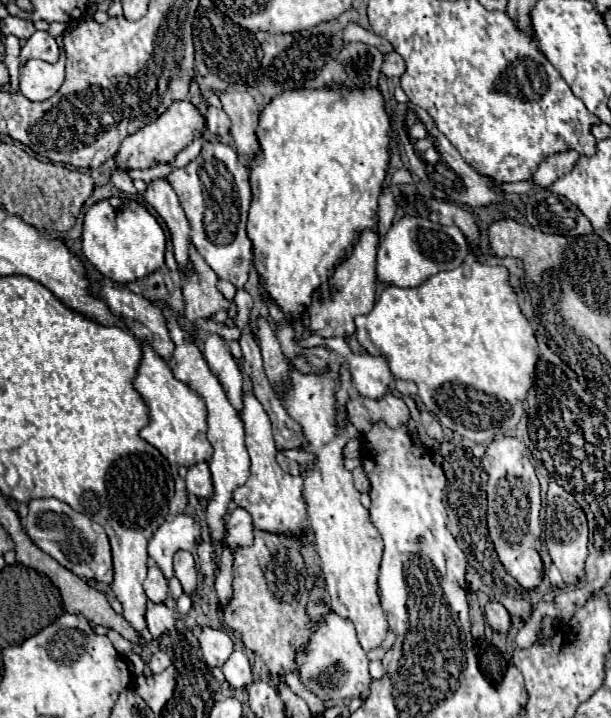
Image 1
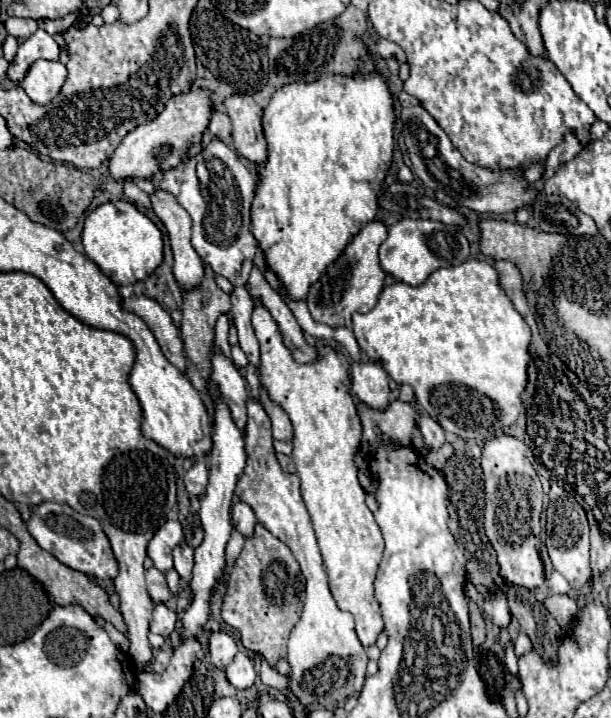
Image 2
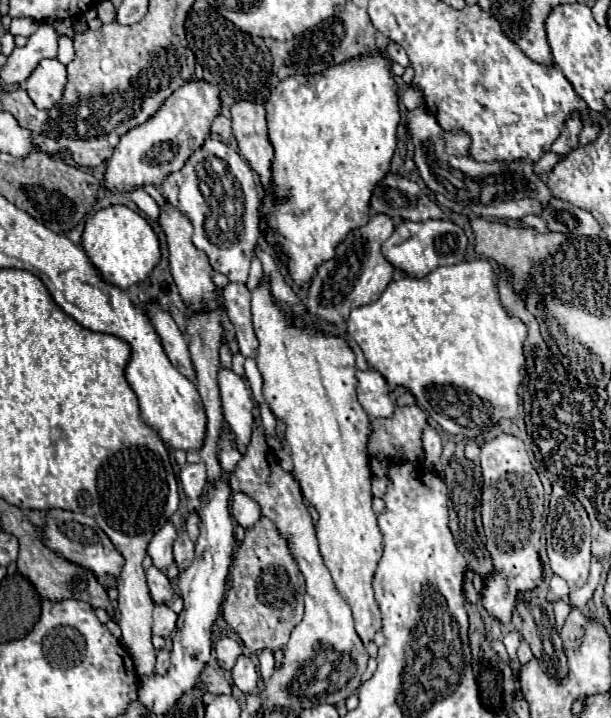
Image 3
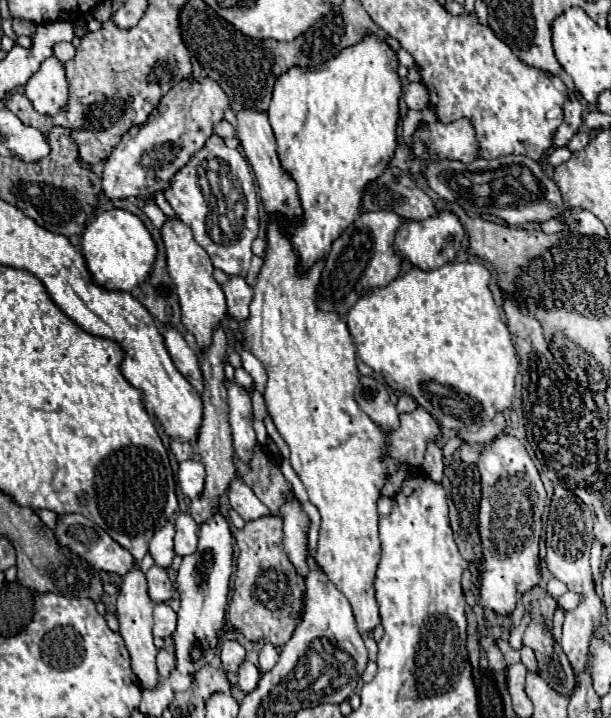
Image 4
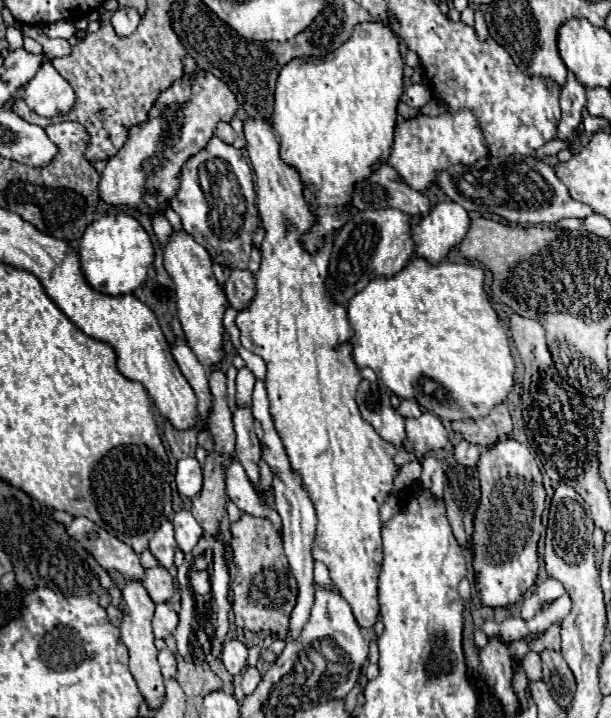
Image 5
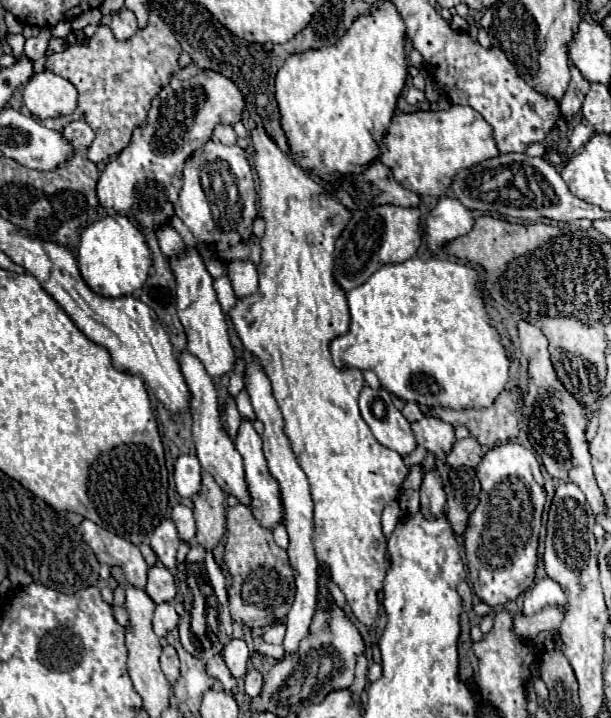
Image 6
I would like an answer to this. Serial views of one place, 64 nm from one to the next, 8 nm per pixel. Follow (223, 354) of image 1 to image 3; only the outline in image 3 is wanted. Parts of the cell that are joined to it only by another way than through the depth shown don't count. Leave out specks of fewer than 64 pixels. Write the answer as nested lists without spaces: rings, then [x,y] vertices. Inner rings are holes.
[[[220,368],[218,384],[222,392],[222,402],[224,402],[226,424],[236,438],[236,448],[240,450],[240,454],[244,454],[252,438],[252,422],[254,422],[254,416],[252,416],[254,402],[252,402],[250,390],[240,376],[224,368]]]

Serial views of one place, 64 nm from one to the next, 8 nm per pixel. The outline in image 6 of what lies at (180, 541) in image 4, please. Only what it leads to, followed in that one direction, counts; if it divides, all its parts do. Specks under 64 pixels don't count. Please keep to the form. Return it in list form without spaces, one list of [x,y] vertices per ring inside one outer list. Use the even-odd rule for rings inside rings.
[[[176,504],[172,508],[172,520],[178,528],[178,534],[184,542],[190,542],[196,534],[196,522],[194,522],[194,516],[192,516],[192,510],[184,504]]]

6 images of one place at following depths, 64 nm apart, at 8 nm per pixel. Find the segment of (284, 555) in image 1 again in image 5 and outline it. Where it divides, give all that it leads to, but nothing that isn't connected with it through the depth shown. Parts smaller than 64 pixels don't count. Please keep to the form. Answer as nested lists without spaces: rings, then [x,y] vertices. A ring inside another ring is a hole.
[[[250,514],[240,516],[238,522],[230,526],[232,540],[232,560],[236,564],[236,576],[230,584],[232,590],[232,612],[234,622],[242,630],[250,632],[276,632],[280,640],[286,638],[290,612],[296,604],[296,578],[292,578],[282,538],[274,530],[268,518],[256,518]]]

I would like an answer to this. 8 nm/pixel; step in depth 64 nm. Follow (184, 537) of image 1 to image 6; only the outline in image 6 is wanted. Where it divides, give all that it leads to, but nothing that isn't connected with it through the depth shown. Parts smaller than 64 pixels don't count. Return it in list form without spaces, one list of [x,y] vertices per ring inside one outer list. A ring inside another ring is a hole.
[[[162,520],[160,526],[154,530],[152,538],[150,538],[150,546],[156,552],[158,560],[168,568],[174,570],[176,568],[176,550],[178,550],[180,538],[178,538],[178,530],[174,526],[172,520]]]

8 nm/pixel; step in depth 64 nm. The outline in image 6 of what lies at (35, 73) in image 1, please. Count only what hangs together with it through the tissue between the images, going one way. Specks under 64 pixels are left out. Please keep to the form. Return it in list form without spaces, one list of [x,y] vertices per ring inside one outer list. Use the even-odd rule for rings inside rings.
[[[44,70],[28,80],[22,96],[26,110],[36,118],[46,120],[72,114],[76,110],[78,94],[66,78]]]

